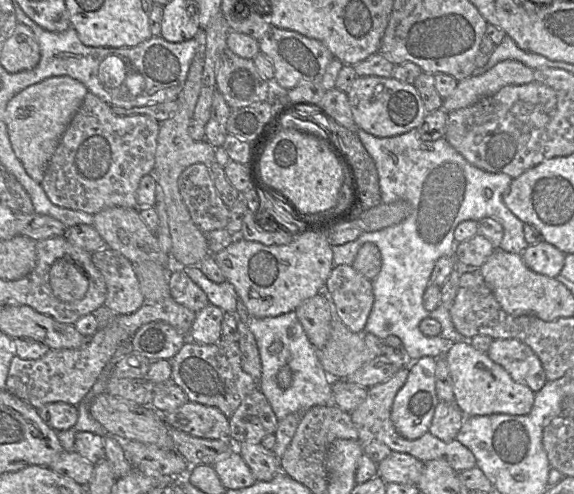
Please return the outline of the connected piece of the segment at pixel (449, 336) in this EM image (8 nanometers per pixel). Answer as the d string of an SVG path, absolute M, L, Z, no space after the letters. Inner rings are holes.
M361 128L356 133L375 162L382 203L406 200L411 205L411 213L398 224L363 232L356 240L342 245L332 245L334 266L352 265L364 243L375 244L381 254L381 270L371 280L374 303L364 332L372 333L381 340L391 335L399 337L411 361L445 356L454 343L467 340L455 329L449 310L444 306L439 305L432 311L424 308L423 295L430 284L435 262L441 257L453 258L454 269L460 274L466 273L468 265L456 259L454 230L463 221L479 221L486 217L497 220L503 226L500 249L522 254L529 246L524 237L524 223L503 202L512 178L473 166L444 137L436 141L423 140L419 129L391 137L376 137ZM425 318L440 323L439 336L425 336L420 331L419 324Z

